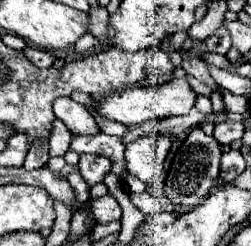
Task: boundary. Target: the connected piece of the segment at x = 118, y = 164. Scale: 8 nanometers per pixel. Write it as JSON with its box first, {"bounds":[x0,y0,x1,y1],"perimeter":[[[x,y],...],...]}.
{"bounds":[70,133,126,179],"perimeter":[[[106,133],[74,137],[70,141],[70,151],[106,155],[112,161],[112,173],[116,173],[120,179],[126,179],[126,159],[124,159],[124,145],[120,137],[112,137]]]}

